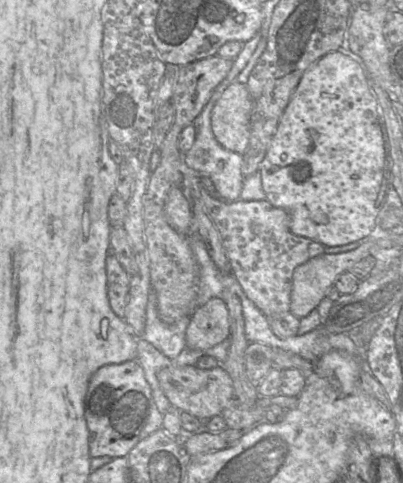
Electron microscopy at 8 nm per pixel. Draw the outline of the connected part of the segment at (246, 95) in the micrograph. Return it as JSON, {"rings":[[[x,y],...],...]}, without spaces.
{"rings":[[[232,82],[211,111],[214,137],[227,150],[243,154],[250,139],[250,118],[253,102],[247,86]]]}

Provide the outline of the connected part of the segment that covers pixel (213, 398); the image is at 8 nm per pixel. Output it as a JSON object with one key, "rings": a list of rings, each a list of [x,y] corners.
{"rings":[[[175,366],[161,369],[157,374],[159,385],[169,400],[171,407],[187,412],[201,421],[208,421],[221,415],[229,401],[234,397],[233,384],[222,366],[203,370],[194,366]]]}

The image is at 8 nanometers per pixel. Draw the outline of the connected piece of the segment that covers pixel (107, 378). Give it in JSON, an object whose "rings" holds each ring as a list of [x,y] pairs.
{"rings":[[[136,360],[109,364],[96,370],[88,384],[84,408],[90,457],[127,457],[140,441],[139,435],[148,420],[152,403],[150,386]]]}

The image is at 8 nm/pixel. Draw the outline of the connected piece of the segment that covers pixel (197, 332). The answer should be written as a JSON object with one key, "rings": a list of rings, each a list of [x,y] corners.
{"rings":[[[211,298],[197,306],[185,334],[186,348],[204,350],[229,338],[230,319],[227,305],[221,298]]]}

